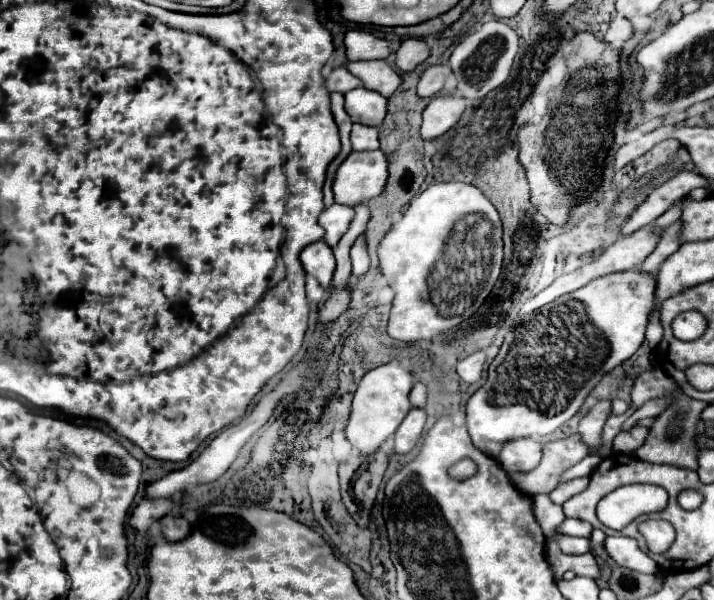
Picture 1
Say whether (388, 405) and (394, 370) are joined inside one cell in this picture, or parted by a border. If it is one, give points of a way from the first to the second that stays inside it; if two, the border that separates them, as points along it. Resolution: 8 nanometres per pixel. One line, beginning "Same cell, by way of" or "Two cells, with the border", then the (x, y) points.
Same cell, by way of (384, 382)

